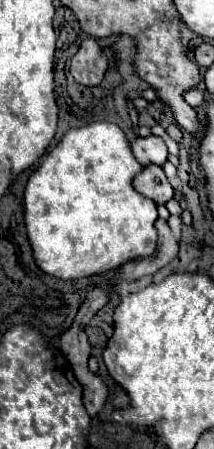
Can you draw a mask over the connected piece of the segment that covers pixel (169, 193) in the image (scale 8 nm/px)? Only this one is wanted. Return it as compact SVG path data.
M158 165L144 167L144 171L134 179L134 189L138 189L138 193L150 197L158 205L164 205L168 199L174 197L174 189L166 179L162 167Z

